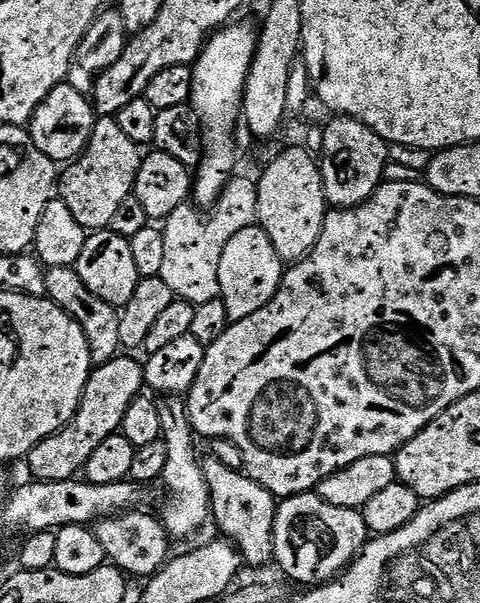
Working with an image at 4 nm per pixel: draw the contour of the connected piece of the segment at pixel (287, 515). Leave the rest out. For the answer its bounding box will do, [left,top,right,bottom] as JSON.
[272,491,370,586]

